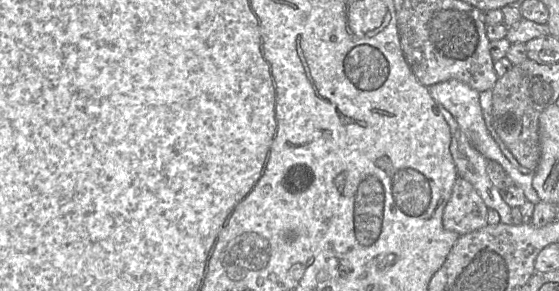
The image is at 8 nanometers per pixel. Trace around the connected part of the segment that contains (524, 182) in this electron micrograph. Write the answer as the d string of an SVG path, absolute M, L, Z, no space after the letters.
M447 80L433 84L428 87L430 95L434 100L444 106L448 110L456 122L458 123L460 130L465 134L474 148L476 148L486 159L491 159L498 162L514 181L514 183L522 188L524 191L525 198L536 205L540 199L537 192L532 186L532 180L534 171L529 174L523 174L516 169L510 161L503 155L498 144L488 131L486 124L483 119L482 109L479 102L479 93L477 90L471 88L466 83L459 80Z

